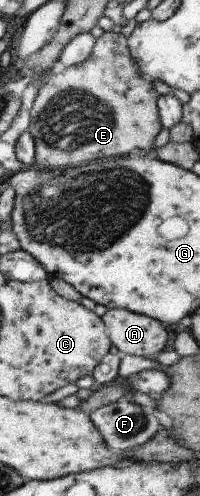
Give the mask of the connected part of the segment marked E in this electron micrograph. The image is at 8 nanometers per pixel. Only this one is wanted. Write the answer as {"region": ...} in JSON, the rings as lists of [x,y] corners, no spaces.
{"region":[[[112,31],[97,36],[93,54],[85,62],[66,67],[62,72],[49,76],[39,88],[31,108],[28,127],[36,142],[36,166],[51,170],[115,157],[155,158],[157,150],[153,148],[163,127],[158,107],[159,97],[153,81],[148,81],[140,73],[127,37]]]}

